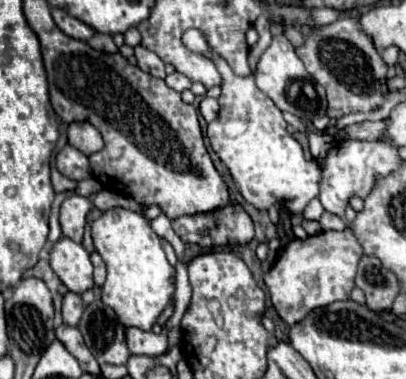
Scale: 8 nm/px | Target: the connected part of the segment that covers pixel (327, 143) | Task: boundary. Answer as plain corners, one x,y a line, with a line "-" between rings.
309,131
309,147
311,147
311,155
317,163
317,167
323,171
325,169
325,155
329,153
329,147
333,147
335,137
321,133
321,131

